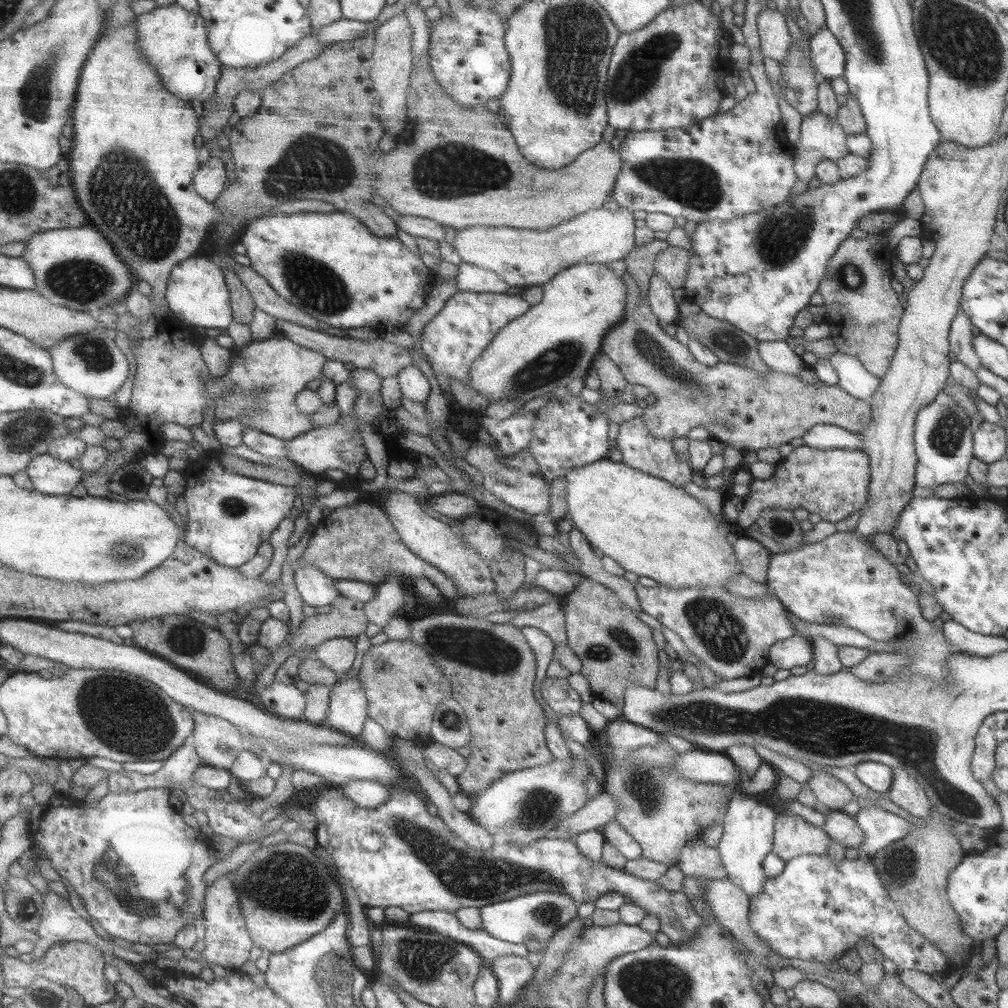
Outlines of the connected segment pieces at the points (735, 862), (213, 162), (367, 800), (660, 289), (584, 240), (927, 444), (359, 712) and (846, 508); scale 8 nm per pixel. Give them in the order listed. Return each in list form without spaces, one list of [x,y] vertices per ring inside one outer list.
[[[741,789],[735,790],[728,802],[722,819],[722,835],[716,849],[727,873],[726,879],[739,885],[750,899],[760,891],[762,882],[766,879],[762,873],[761,861],[772,850],[775,810],[765,802],[751,798],[751,795],[743,793]]]
[[[211,156],[194,176],[195,189],[203,199],[213,203],[221,197],[229,184],[227,177],[230,174],[231,168],[221,158]]]
[[[354,780],[343,784],[341,788],[361,808],[380,808],[392,797],[392,788],[377,780]]]
[[[653,275],[648,282],[646,301],[659,320],[675,325],[679,313],[671,291],[672,288],[667,284],[667,281],[661,280],[661,276]]]
[[[619,207],[616,211],[609,211],[599,208],[585,212],[575,219],[547,231],[517,229],[509,226],[500,228],[475,226],[459,232],[452,232],[454,238],[449,235],[446,241],[455,247],[464,262],[493,271],[502,280],[508,282],[509,285],[516,287],[547,284],[569,266],[577,266],[577,264],[608,264],[618,259],[623,260],[623,257],[634,247],[633,230],[633,212],[629,211],[629,209]]]
[[[941,389],[930,403],[921,405],[915,413],[913,419],[913,442],[914,451],[917,460],[922,465],[925,465],[930,470],[934,482],[937,485],[959,482],[959,480],[953,480],[953,470],[957,468],[965,468],[969,461],[974,456],[972,455],[972,433],[969,429],[971,424],[969,423],[968,414],[954,403],[952,396]]]
[[[359,673],[340,678],[331,692],[331,705],[326,725],[347,736],[359,738],[365,721],[370,719],[369,700]]]
[[[805,445],[795,447],[791,453],[774,465],[773,476],[767,480],[753,479],[749,494],[740,505],[738,515],[733,521],[734,531],[743,535],[745,530],[753,524],[759,513],[766,508],[782,508],[793,510],[795,507],[805,508],[807,512],[817,513],[822,519],[837,522],[852,512],[861,511],[866,506],[869,484],[869,457],[859,450],[817,450]]]

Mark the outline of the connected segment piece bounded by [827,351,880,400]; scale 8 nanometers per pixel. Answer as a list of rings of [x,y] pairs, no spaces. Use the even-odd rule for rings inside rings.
[[[835,351],[827,360],[836,372],[836,385],[859,400],[870,400],[878,389],[880,378],[864,369],[855,356]]]

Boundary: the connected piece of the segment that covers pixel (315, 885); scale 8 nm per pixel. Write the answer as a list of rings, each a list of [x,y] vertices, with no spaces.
[[[284,841],[257,849],[234,872],[254,943],[268,954],[279,954],[325,930],[334,916],[346,908],[340,882],[329,872],[325,859],[301,844]]]

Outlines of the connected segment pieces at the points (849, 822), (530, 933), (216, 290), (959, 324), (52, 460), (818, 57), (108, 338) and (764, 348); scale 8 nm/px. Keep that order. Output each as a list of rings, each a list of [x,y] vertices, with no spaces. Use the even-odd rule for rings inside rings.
[[[831,810],[825,816],[825,825],[822,829],[843,847],[858,848],[864,842],[860,826],[855,823],[853,817],[847,816],[843,811]]]
[[[535,892],[518,896],[484,906],[481,909],[484,929],[505,942],[515,944],[531,944],[533,946],[548,944],[554,939],[555,933],[577,918],[578,904],[573,898],[562,892]]]
[[[198,254],[180,263],[172,272],[166,292],[167,302],[183,323],[204,329],[227,330],[233,324],[231,291],[223,268],[216,260]]]
[[[957,307],[957,312],[951,320],[948,332],[948,345],[955,357],[955,361],[961,362],[972,371],[982,366],[980,358],[973,348],[973,332],[971,332],[971,322],[963,312],[961,307]]]
[[[48,452],[33,457],[28,467],[26,472],[35,489],[51,496],[68,496],[87,474]]]
[[[826,28],[814,30],[807,44],[809,60],[817,73],[827,79],[842,76],[845,55],[831,32]]]
[[[109,330],[101,333],[101,331],[93,331],[83,333],[83,335],[75,335],[57,345],[57,347],[47,348],[47,352],[51,353],[54,358],[54,365],[60,379],[69,387],[74,388],[77,392],[82,392],[92,399],[105,399],[110,394],[116,393],[125,380],[131,376],[131,364],[127,360],[127,356],[121,352],[121,348],[115,344],[115,336],[118,335],[116,330]]]
[[[759,340],[757,352],[768,368],[777,372],[799,378],[805,369],[810,368],[783,340]]]

